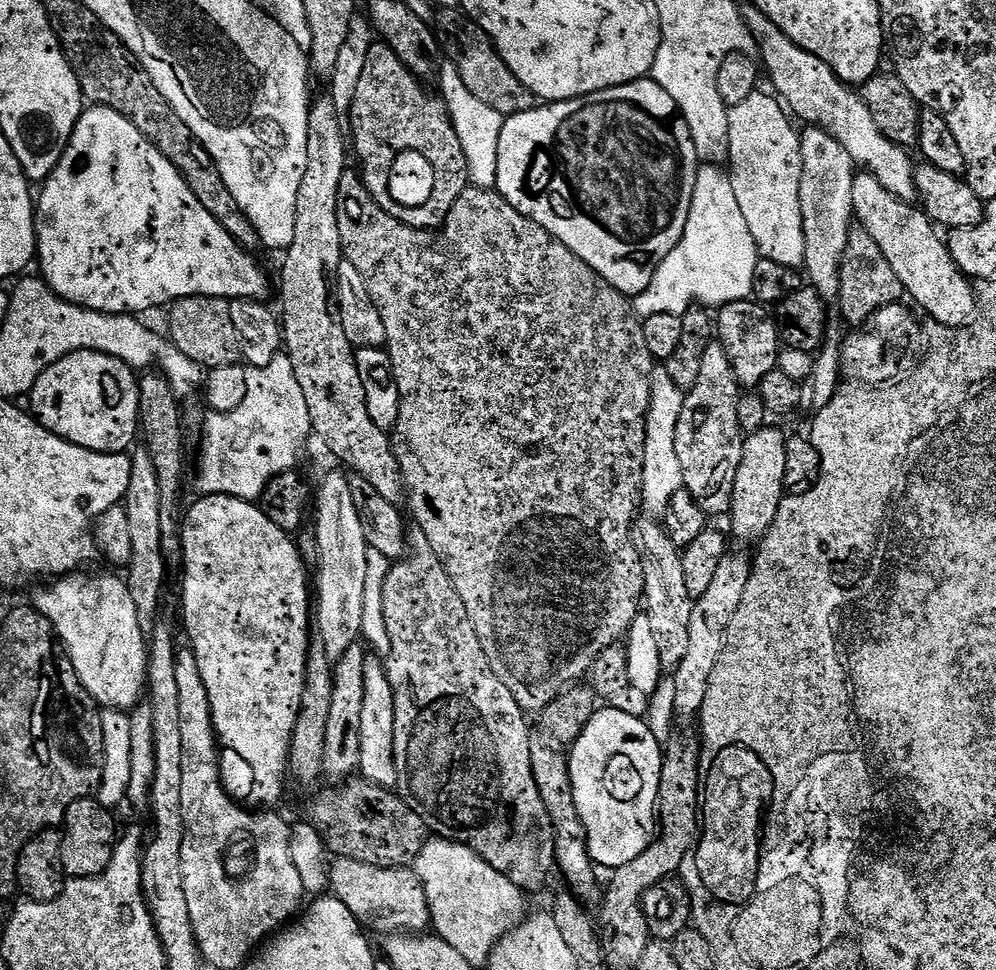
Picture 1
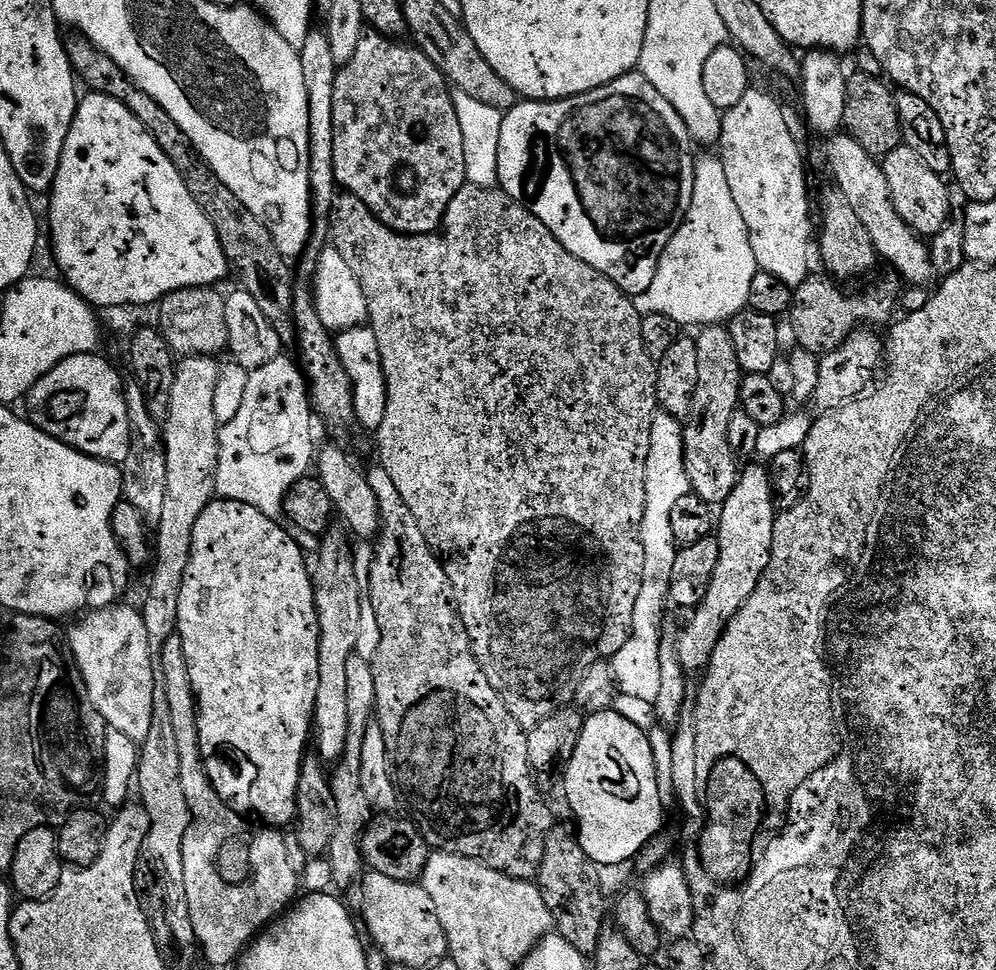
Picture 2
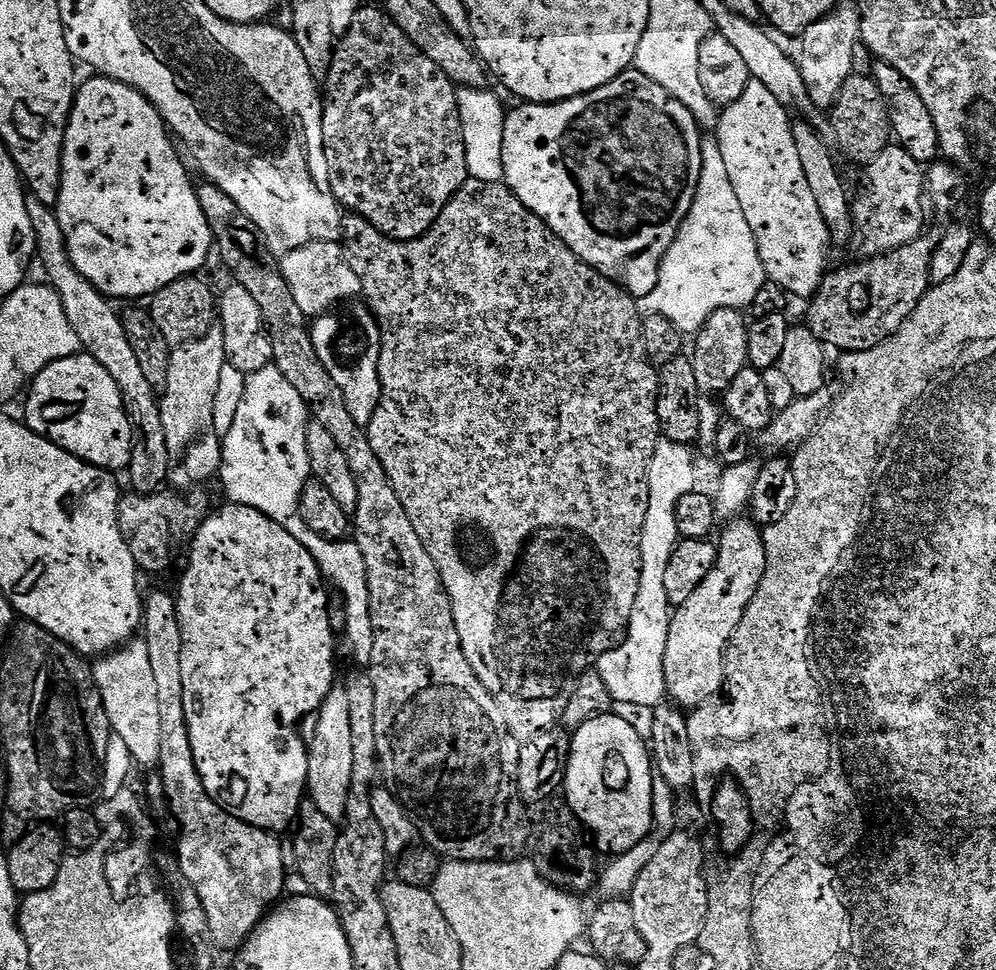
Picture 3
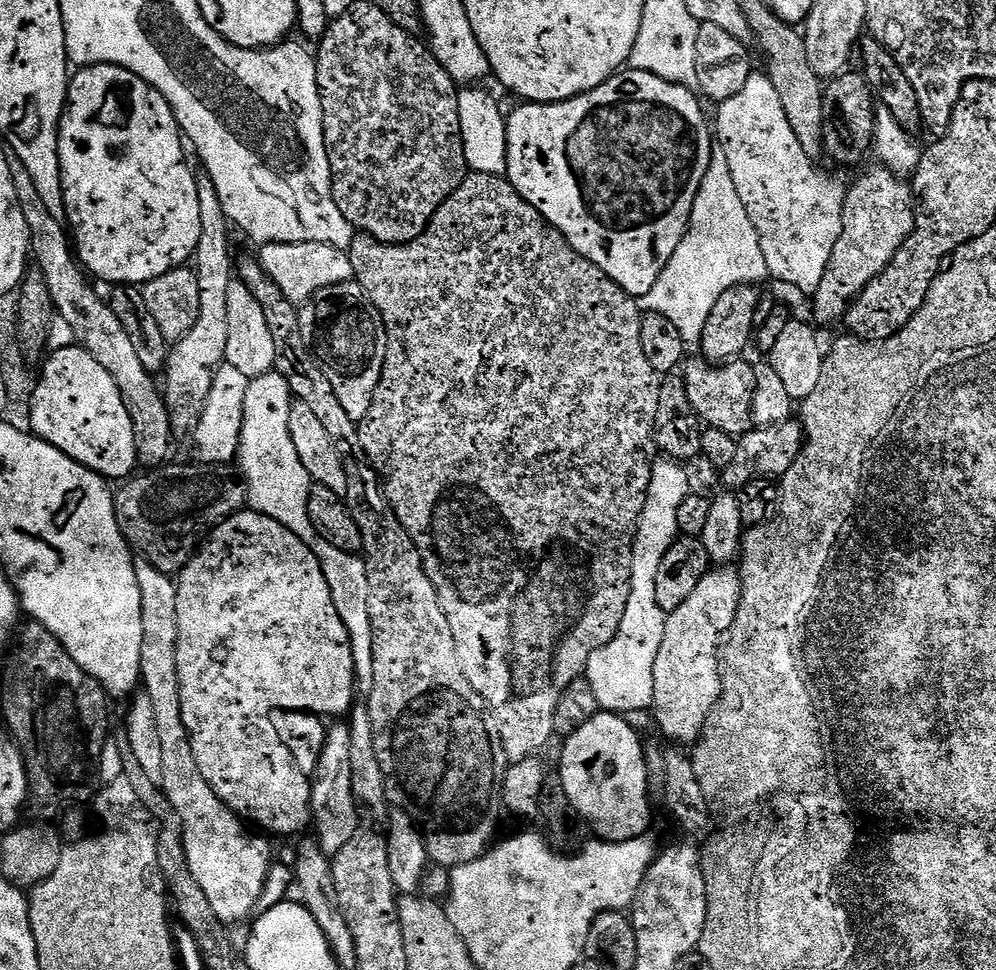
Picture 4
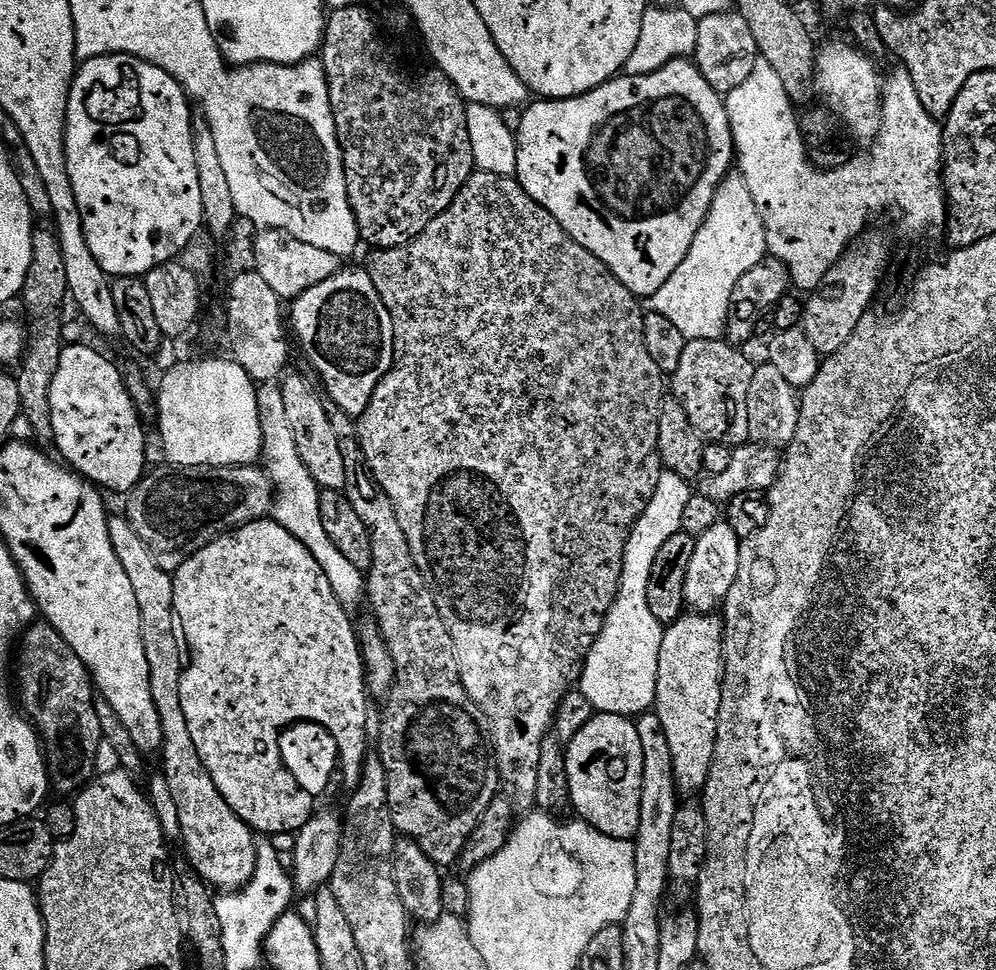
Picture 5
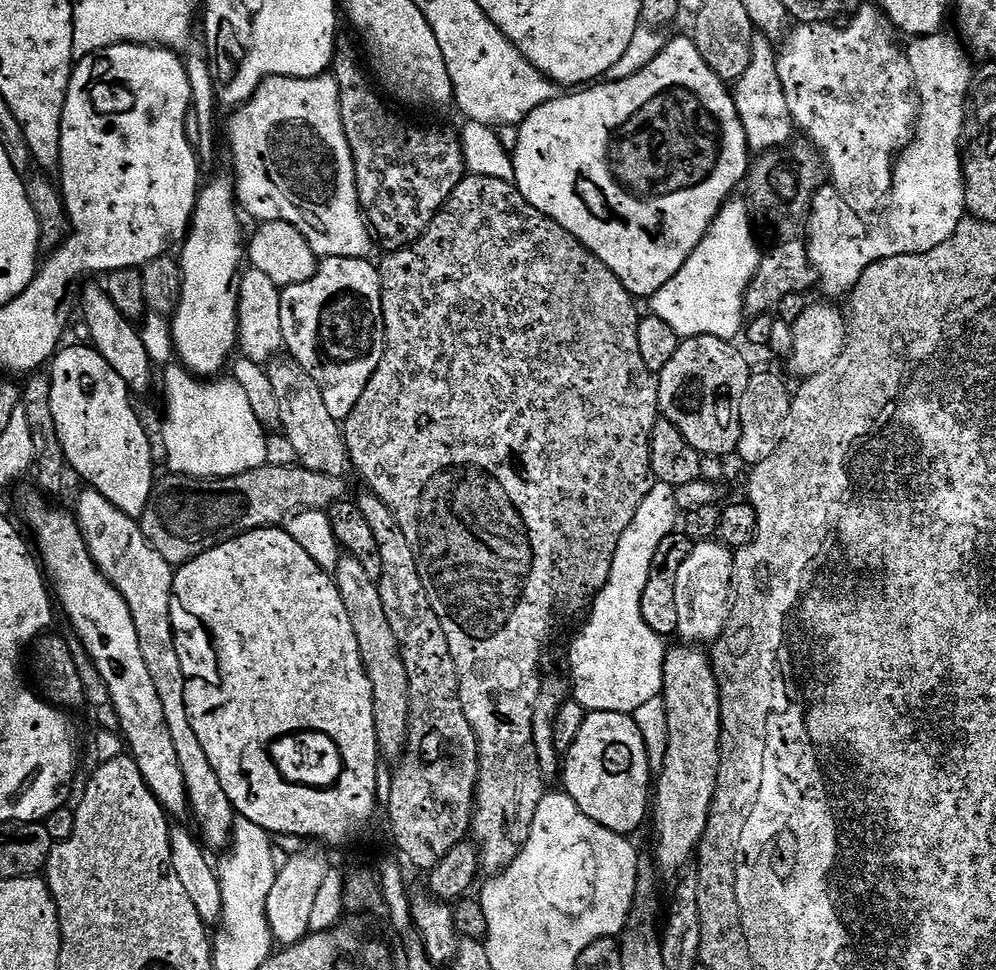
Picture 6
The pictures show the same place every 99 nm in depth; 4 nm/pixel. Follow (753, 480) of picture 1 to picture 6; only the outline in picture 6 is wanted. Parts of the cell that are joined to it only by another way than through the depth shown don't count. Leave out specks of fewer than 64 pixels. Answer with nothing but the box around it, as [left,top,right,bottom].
[650,647,720,873]

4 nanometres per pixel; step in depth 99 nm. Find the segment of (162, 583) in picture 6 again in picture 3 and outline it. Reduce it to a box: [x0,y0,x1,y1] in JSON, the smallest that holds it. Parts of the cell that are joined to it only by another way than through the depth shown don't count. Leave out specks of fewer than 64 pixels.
[142,591,286,950]

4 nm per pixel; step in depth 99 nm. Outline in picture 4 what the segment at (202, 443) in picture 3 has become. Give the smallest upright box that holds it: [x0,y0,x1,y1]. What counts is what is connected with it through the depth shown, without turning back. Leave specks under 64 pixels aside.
[162,174,234,433]

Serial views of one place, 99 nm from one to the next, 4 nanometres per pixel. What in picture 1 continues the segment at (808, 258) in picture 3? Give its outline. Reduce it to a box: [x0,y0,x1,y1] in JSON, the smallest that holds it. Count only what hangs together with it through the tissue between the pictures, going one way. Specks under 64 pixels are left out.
[727,90,805,267]

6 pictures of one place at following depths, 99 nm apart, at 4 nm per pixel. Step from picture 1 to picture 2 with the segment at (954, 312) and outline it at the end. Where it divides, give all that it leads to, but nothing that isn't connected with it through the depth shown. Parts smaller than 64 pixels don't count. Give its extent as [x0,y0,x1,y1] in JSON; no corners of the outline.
[828,134,936,287]

